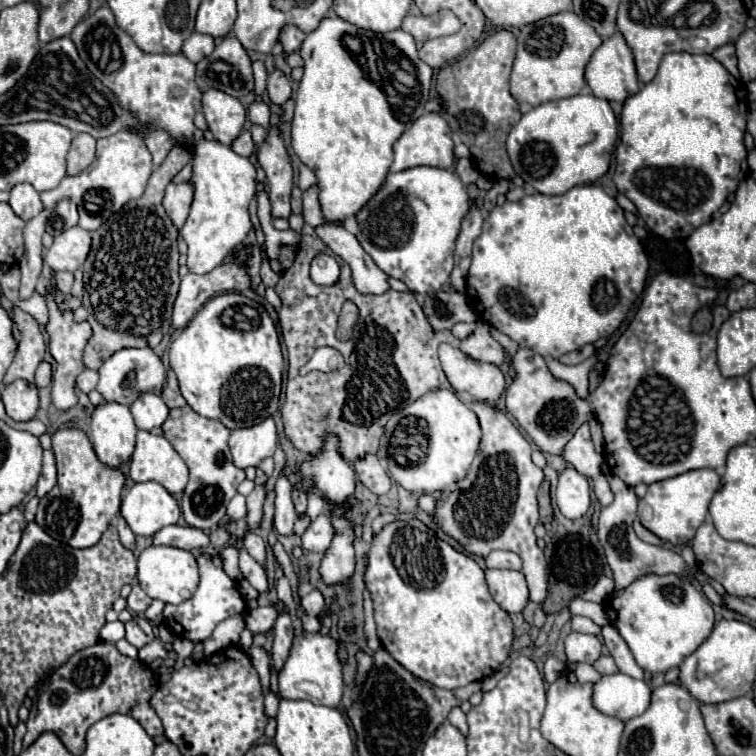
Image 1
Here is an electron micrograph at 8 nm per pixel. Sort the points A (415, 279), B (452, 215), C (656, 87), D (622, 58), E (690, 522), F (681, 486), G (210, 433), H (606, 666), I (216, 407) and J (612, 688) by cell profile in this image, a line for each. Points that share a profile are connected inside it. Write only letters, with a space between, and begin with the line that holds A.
A B
C
D
E F
G
H
I
J

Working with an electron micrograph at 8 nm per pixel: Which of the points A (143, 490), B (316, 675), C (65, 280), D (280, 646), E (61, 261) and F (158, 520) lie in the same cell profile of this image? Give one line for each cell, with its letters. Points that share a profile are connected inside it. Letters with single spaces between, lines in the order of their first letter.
A F
B
C
D
E

